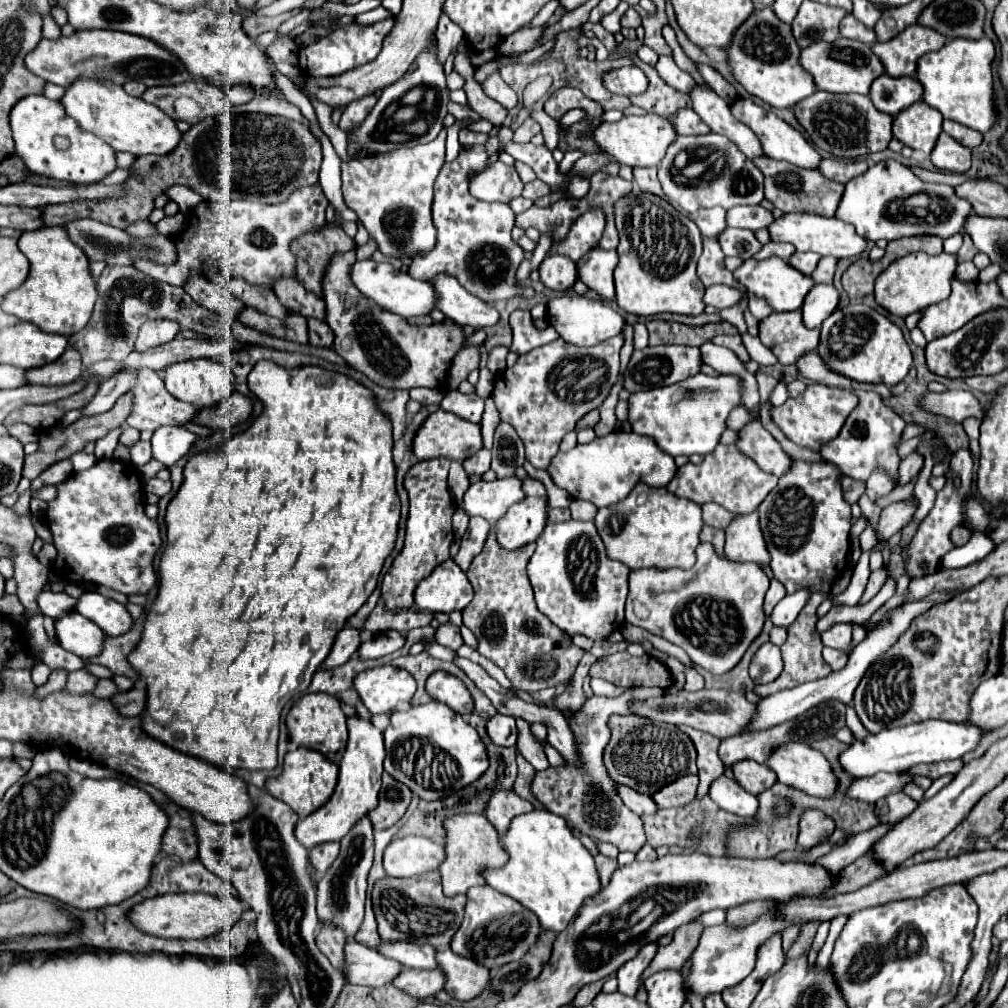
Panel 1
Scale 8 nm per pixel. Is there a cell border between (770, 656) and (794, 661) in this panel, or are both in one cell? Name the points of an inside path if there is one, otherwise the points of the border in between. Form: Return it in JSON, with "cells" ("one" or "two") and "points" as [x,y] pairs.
{"cells":"two","points":[[756,685],[770,684],[779,677],[779,674],[782,674],[784,662],[782,661],[781,648]]}

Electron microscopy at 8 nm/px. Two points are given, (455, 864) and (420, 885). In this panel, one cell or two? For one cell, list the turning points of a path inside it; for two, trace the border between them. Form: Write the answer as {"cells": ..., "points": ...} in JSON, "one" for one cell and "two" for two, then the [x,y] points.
{"cells":"two","points":[[439,871],[442,876],[442,887],[445,896],[453,897],[457,896],[457,894],[466,893]]}

